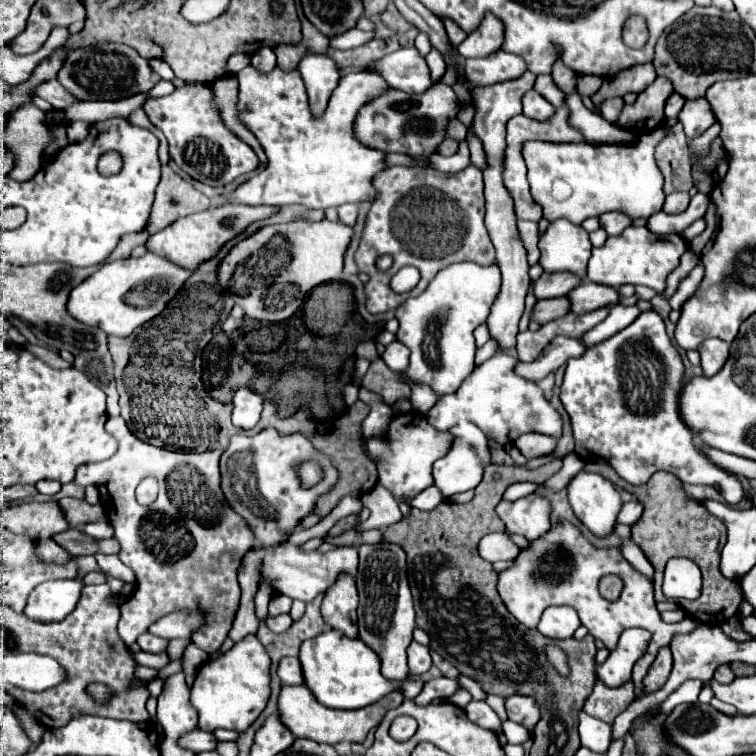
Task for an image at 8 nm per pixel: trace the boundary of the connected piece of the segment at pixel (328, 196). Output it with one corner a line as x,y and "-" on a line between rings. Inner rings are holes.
247,65
237,73
237,79
241,119
263,145
269,165
263,173
229,193
227,201
277,207
299,203
309,209
327,209
377,197
373,177
387,169
387,153
363,145
353,133
359,109
389,89
377,71
359,71
343,77
321,117
311,113
305,83
297,71
283,73
275,69
273,73
257,73

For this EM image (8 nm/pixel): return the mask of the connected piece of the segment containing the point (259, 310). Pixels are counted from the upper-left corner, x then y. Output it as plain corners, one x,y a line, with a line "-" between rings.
327,219
319,223
295,221
263,227
231,249
221,265
219,283
245,309
247,317
271,323
289,319
313,287
341,279
343,257
351,237
353,227

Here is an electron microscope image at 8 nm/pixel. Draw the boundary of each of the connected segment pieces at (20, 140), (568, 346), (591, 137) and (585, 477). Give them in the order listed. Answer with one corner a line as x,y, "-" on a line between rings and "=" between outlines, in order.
25,105
11,117
11,127
19,123
19,131
5,131
5,143
17,153
19,161
11,171
15,181
29,181
41,169
41,155
51,143
51,129
45,123
45,113
=
559,335
551,341
551,345
533,363
517,363
515,371
529,381
539,381
545,375
549,375
551,371
557,371
571,357
581,357
585,351
587,351
587,347
583,343
583,337
=
569,93
565,105
571,109
571,125
579,127
579,131
585,133
585,141
593,145
601,143
617,143
617,145
629,145
631,133
615,123
607,123
601,115
591,113
583,103
581,95
=
581,471
569,485
569,503
577,519
597,537
607,537
617,525
621,495
611,481
597,473

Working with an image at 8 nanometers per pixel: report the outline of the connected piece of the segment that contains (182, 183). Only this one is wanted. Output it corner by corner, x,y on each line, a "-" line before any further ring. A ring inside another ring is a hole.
163,165
147,231
153,235
181,217
205,211
209,207
211,203
203,193
199,193
191,183
179,177
169,165

